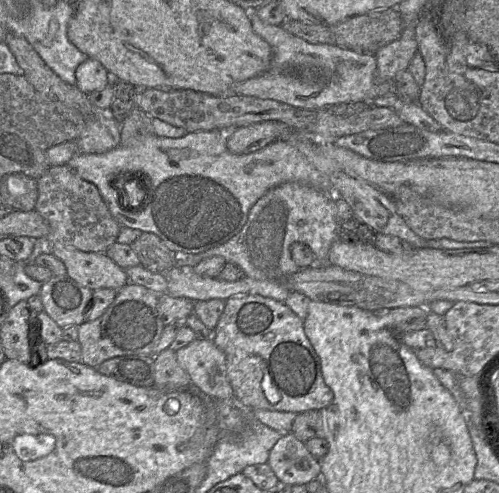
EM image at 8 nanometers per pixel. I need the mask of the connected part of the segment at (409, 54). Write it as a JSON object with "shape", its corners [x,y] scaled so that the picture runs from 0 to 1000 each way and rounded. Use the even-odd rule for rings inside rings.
{"shape":[[[810,67],[784,87],[764,95],[754,118],[754,158],[760,166],[790,164],[794,152],[818,138],[838,108],[838,87],[828,69]]]}

